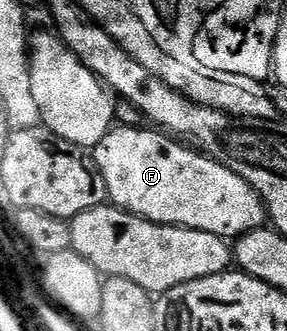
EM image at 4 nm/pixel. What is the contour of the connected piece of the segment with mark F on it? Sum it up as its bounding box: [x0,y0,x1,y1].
[91,126,266,238]

